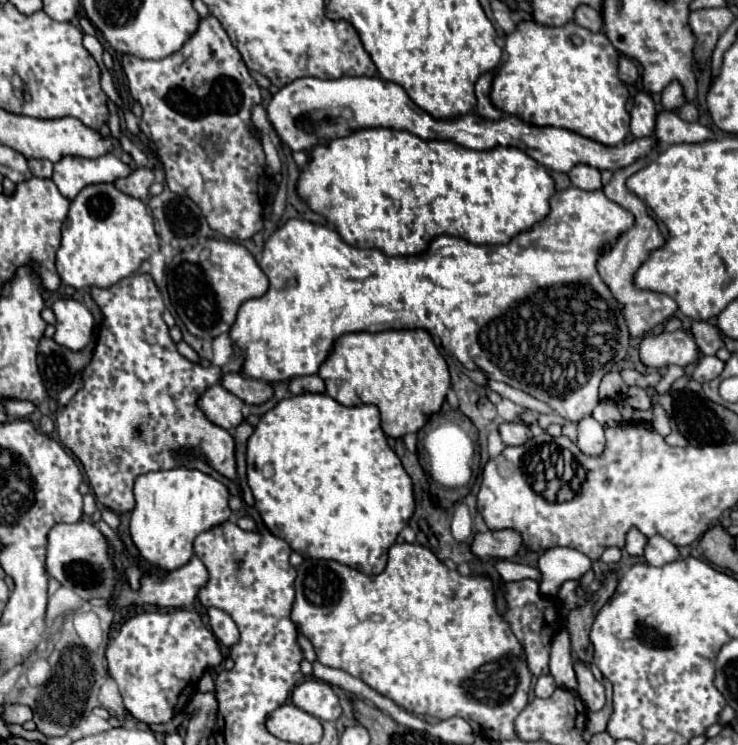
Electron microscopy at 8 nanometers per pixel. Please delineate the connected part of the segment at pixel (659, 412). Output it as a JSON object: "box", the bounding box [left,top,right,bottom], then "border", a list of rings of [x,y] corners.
{"box":[651,405,673,437],"border":[[[655,405],[652,410],[654,414],[654,418],[651,421],[652,427],[656,431],[659,431],[663,437],[667,437],[673,431],[673,425],[670,419],[660,405]]]}

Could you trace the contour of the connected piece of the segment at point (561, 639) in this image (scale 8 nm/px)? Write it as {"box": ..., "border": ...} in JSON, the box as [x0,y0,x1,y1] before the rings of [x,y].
{"box":[549,629,577,691],"border":[[[561,629],[553,639],[549,669],[551,669],[551,675],[555,677],[557,687],[577,691],[577,677],[575,677],[575,669],[573,669],[567,629]]]}

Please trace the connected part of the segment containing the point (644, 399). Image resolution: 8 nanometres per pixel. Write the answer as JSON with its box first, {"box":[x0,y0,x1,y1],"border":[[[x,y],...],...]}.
{"box":[627,387,651,411],"border":[[[629,387],[629,391],[627,391],[627,403],[633,409],[641,409],[641,411],[651,409],[651,399],[649,399],[647,391],[641,389],[641,387]]]}

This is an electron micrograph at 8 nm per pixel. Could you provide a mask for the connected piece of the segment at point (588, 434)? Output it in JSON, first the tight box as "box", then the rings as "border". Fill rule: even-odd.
{"box":[577,417,605,457],"border":[[[587,417],[583,419],[579,425],[579,441],[577,441],[577,447],[587,455],[587,457],[599,457],[603,453],[603,447],[605,447],[605,433],[603,433],[603,427],[593,419],[593,417]]]}

